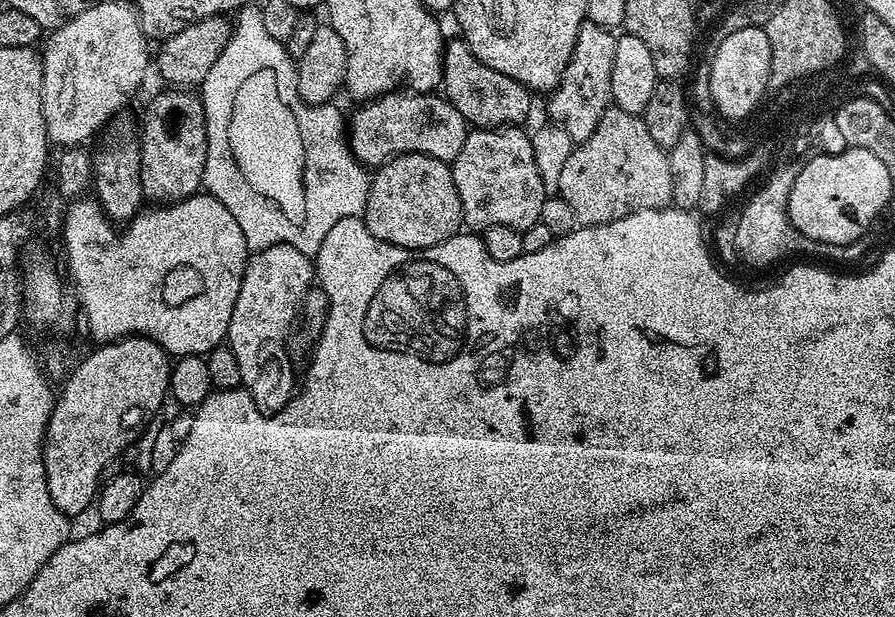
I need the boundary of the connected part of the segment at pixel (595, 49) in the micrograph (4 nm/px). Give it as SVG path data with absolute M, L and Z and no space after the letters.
M586 18L579 27L574 54L571 55L559 83L549 95L549 119L568 133L575 143L580 143L593 133L602 114L611 105L610 75L613 74L617 39L611 29L600 27Z

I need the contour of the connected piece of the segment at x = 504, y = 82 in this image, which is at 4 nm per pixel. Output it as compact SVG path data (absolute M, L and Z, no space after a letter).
M462 38L449 39L444 46L443 95L455 106L458 114L467 120L469 125L477 128L503 128L520 126L532 112L533 93L522 82L490 70L472 53L470 46Z

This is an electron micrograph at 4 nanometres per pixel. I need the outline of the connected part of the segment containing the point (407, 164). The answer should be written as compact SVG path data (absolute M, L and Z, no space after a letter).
M401 152L371 173L362 219L370 234L382 242L399 248L429 248L457 235L463 218L452 170L445 161L417 152Z

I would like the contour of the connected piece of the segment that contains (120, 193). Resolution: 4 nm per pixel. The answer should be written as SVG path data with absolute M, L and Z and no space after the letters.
M117 114L108 121L100 140L100 153L91 157L94 173L95 197L109 217L116 222L133 220L141 211L146 197L142 190L142 170L140 169L140 138L138 124L125 114Z

